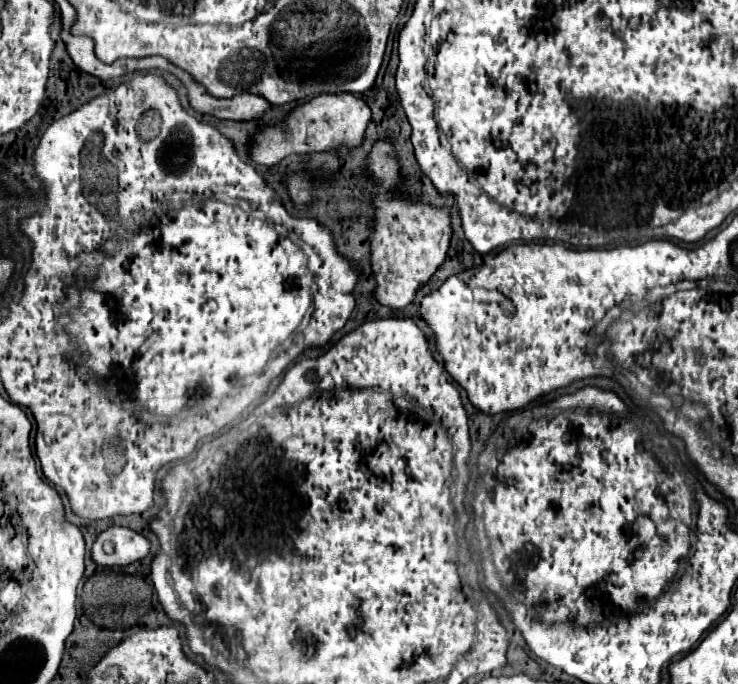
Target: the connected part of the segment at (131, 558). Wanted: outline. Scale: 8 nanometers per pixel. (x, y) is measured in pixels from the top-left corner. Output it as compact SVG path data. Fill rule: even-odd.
M110 526L104 532L100 532L92 544L92 560L100 566L128 566L140 558L144 558L150 550L148 540L130 530L130 528L120 528L120 526ZM104 540L114 542L116 550L114 554L104 554L102 546Z

